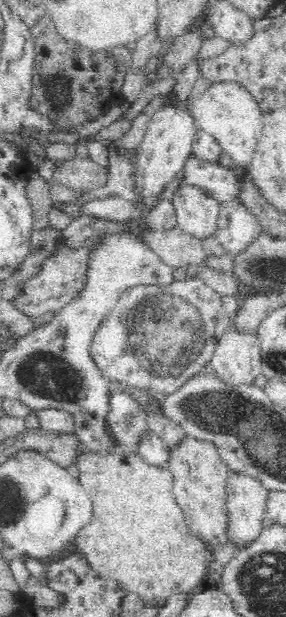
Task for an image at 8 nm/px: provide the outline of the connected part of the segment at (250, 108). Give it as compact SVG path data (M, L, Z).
M236 80L211 81L203 94L192 98L189 109L196 118L198 127L216 137L222 143L226 155L230 155L240 169L249 166L264 123L259 103L244 84Z

